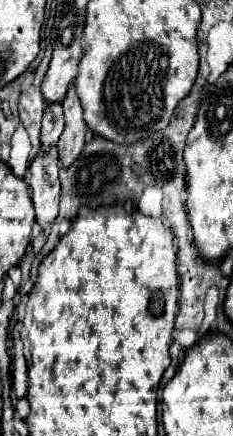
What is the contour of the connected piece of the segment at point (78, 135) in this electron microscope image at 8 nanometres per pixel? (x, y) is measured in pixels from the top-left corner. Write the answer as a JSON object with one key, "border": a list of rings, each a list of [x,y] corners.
{"border":[[[71,85],[67,89],[63,109],[65,109],[65,131],[63,131],[57,147],[59,147],[61,163],[71,165],[79,157],[79,153],[85,145],[85,137],[87,137],[87,125],[83,121],[83,109],[81,109],[79,97],[75,93],[75,85]]]}

